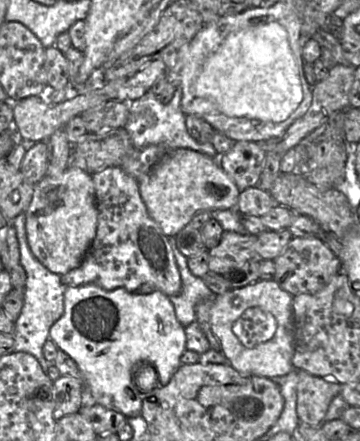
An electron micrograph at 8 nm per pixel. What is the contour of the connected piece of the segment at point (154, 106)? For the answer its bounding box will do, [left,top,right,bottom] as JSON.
[124,86,217,158]

